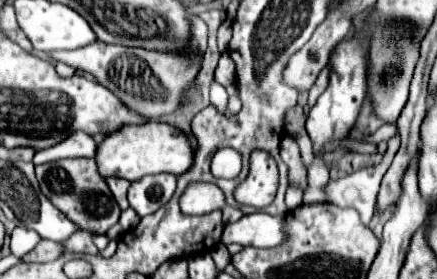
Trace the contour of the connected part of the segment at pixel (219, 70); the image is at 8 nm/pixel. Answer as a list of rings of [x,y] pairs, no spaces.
[[[229,53],[221,54],[214,72],[214,78],[224,87],[227,87],[235,82],[235,63],[229,56]]]

